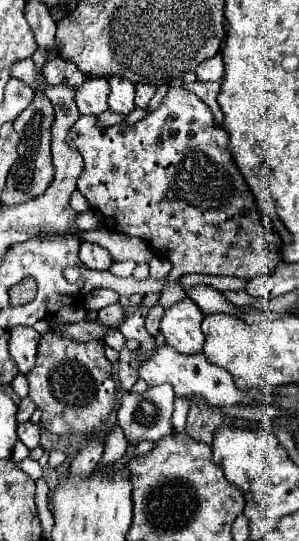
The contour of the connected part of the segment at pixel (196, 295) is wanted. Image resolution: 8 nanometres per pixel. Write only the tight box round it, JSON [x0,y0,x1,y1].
[186,284,238,314]

